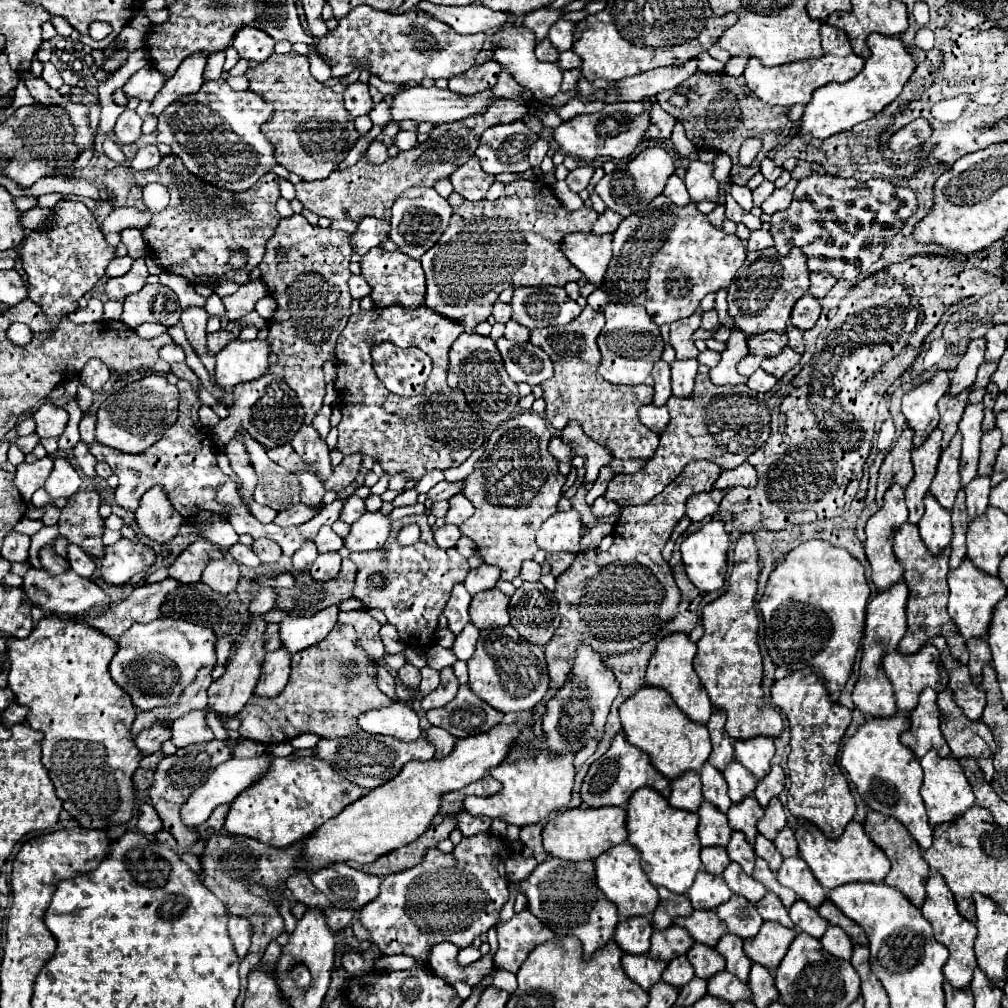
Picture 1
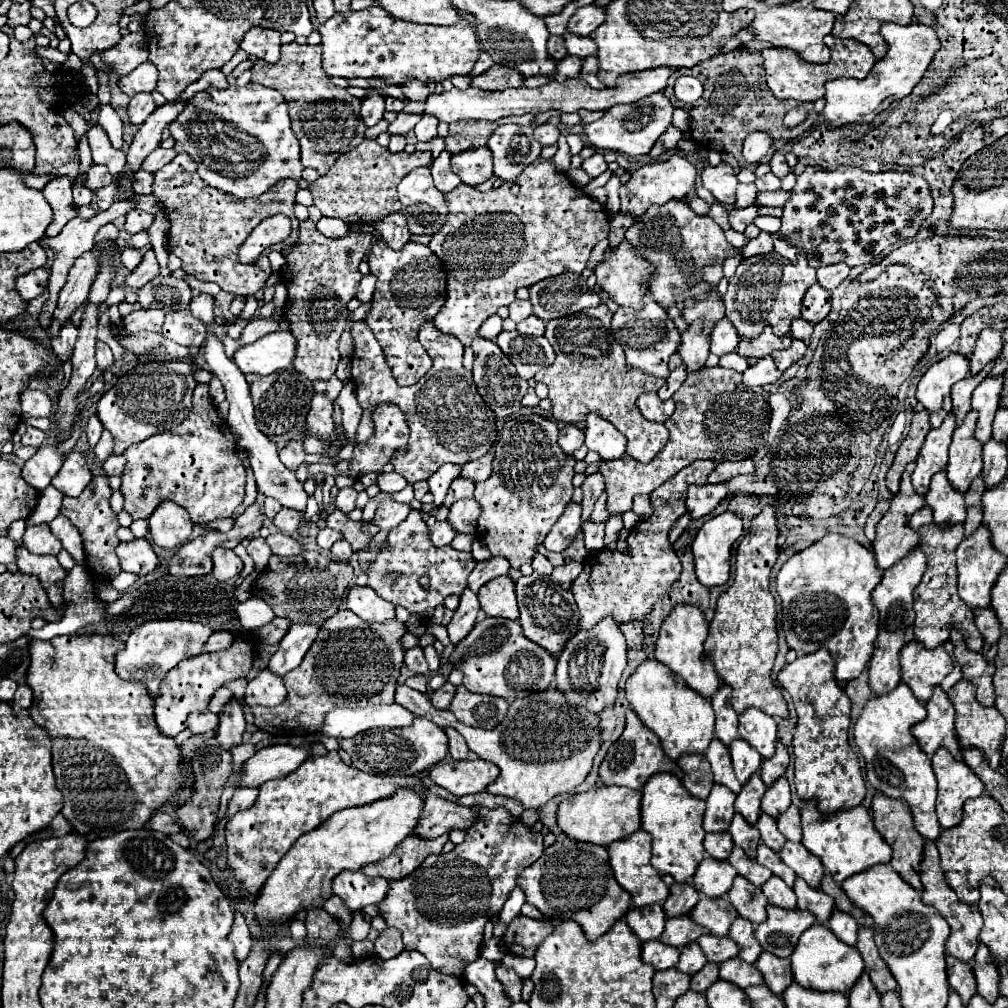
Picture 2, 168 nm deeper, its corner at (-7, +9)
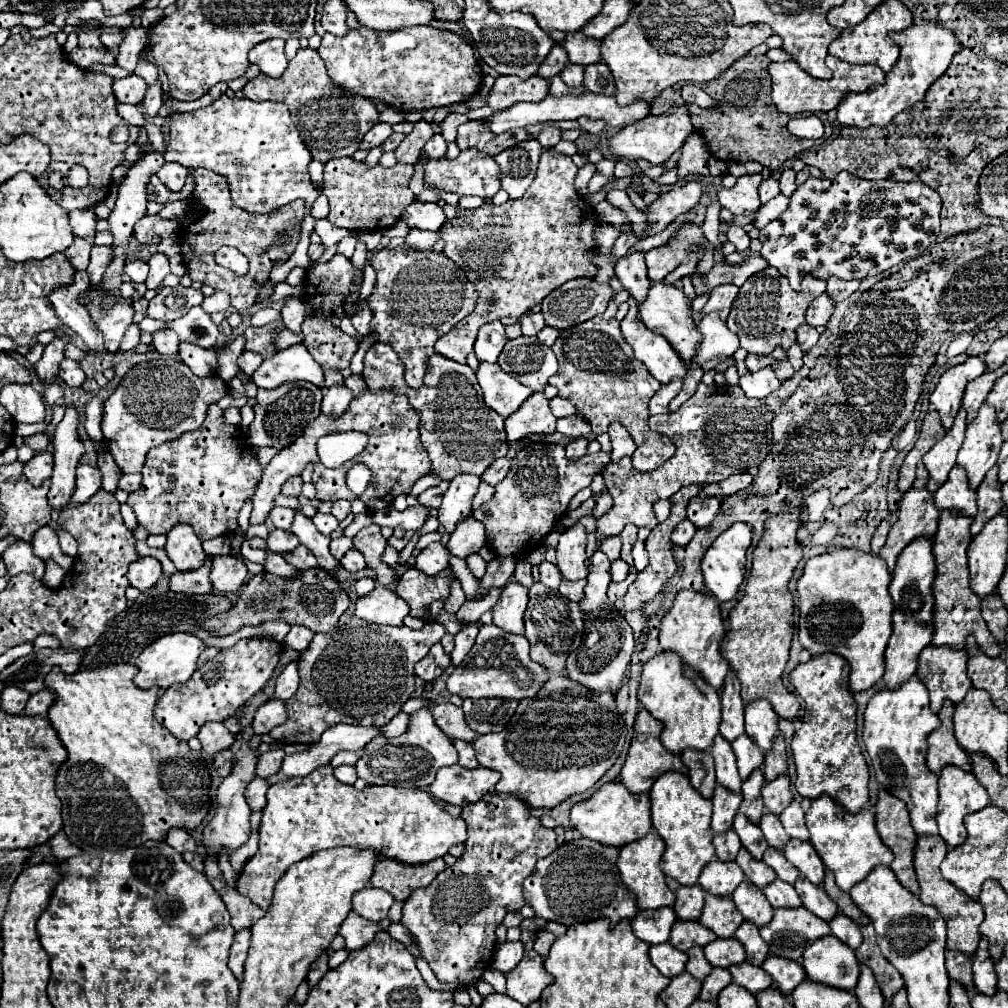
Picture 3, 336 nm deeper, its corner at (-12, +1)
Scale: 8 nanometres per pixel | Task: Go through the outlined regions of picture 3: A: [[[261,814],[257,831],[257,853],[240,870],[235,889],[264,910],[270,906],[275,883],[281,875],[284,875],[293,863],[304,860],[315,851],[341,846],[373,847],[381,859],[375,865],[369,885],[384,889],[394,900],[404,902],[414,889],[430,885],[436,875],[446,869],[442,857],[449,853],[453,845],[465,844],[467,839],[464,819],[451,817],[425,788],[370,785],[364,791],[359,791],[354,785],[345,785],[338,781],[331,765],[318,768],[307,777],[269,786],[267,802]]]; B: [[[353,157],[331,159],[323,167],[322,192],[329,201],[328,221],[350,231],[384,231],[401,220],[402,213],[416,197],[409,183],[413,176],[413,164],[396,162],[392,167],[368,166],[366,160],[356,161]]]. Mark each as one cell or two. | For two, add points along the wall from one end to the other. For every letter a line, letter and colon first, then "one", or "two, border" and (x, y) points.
A: two, border (381, 856), (394, 857), (411, 864), (422, 863), (438, 856), (441, 857)
B: one

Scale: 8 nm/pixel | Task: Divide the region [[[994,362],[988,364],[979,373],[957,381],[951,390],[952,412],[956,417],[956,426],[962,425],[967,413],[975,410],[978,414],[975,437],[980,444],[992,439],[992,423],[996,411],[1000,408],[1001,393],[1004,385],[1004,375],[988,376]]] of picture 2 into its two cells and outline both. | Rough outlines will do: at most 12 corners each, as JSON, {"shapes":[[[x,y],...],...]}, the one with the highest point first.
{"shapes":[[[994,362],[957,381],[951,390],[956,426],[972,410],[972,394]],[[1004,375],[988,376],[972,394],[978,414],[975,437],[992,439],[1000,408]]]}

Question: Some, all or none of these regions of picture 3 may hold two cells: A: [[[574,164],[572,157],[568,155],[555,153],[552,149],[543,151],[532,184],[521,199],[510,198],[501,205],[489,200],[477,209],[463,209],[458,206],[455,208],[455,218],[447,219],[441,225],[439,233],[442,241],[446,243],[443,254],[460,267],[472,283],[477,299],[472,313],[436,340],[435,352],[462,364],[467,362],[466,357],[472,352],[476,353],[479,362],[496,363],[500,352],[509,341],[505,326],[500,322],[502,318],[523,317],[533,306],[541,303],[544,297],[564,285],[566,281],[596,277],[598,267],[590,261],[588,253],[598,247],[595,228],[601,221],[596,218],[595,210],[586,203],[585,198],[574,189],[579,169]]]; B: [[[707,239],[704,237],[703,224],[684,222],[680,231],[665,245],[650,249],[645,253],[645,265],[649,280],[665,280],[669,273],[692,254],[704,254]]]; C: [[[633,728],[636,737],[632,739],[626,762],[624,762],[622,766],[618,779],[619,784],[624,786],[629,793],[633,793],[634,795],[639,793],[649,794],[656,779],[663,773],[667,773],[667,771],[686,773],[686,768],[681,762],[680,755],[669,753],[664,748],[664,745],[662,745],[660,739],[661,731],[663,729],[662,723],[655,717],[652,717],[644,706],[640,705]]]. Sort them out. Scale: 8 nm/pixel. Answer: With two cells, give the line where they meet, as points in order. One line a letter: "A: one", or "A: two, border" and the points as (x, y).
A: two, border (499, 320), (490, 320), (477, 331), (473, 351)
B: one
C: one

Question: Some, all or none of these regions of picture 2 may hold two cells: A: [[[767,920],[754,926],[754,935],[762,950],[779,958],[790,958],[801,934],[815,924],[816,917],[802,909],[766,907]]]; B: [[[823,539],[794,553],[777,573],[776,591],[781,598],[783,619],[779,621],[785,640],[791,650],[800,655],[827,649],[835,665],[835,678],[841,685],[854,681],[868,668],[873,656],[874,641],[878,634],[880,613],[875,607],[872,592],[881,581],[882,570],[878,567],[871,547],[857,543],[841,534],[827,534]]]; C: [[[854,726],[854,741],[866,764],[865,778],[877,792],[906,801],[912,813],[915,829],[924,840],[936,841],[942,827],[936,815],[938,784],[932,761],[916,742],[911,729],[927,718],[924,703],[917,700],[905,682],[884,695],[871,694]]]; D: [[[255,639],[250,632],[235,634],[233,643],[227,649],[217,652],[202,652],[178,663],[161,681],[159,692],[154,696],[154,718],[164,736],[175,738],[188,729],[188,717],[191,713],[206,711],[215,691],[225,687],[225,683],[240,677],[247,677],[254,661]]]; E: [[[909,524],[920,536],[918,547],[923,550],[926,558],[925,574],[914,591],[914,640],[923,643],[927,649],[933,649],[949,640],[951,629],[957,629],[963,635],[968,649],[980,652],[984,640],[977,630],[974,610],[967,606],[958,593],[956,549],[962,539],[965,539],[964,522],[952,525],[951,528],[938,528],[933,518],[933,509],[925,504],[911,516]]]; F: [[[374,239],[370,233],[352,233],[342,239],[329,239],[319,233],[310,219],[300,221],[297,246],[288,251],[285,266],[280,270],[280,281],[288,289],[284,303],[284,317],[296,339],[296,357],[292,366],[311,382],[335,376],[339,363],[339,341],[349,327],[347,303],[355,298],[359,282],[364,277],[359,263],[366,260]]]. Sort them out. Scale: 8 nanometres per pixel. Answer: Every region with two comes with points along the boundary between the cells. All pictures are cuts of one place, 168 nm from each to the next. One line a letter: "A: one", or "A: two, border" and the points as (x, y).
A: one
B: one
C: one
D: one
E: one
F: one

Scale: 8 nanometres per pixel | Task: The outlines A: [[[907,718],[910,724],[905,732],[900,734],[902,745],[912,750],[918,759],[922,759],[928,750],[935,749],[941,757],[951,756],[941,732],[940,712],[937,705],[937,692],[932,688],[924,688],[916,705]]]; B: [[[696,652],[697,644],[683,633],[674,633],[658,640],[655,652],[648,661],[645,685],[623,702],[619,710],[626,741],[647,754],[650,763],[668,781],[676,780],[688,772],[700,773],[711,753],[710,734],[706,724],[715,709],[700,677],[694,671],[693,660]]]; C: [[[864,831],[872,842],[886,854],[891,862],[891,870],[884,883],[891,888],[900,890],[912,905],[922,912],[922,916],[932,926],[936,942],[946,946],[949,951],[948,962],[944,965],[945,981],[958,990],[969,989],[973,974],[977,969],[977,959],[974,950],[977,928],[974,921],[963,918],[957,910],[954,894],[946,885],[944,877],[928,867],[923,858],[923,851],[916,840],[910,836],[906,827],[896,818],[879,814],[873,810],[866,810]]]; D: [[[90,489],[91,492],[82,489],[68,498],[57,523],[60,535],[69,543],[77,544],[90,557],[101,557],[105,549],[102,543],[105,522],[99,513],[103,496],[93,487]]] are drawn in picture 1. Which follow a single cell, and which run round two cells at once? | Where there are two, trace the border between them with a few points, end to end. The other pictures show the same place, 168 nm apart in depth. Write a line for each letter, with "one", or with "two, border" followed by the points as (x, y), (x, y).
A: one
B: two, border (645, 685), (663, 688), (691, 719), (705, 725)
C: two, border (931, 870), (925, 882), (925, 898), (919, 909)
D: one

